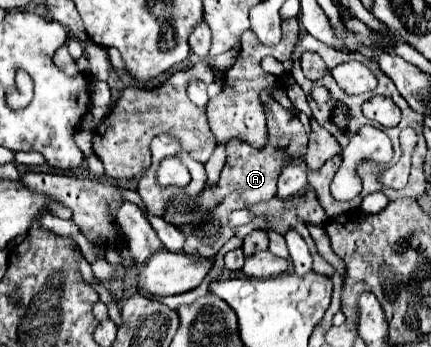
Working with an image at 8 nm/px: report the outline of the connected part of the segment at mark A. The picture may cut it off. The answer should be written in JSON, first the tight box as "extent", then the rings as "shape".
{"extent":[164,91,308,259],"shape":[[[262,91],[260,95],[266,111],[268,143],[262,149],[250,147],[246,141],[230,139],[226,143],[226,163],[220,173],[220,181],[204,189],[196,199],[176,197],[174,205],[170,205],[170,213],[164,217],[168,223],[178,225],[186,233],[184,253],[194,257],[212,259],[224,247],[224,243],[234,235],[232,229],[226,227],[226,217],[232,209],[244,209],[246,205],[258,201],[270,201],[276,195],[276,183],[288,161],[306,155],[308,133],[298,117],[288,113],[279,103]]]}

